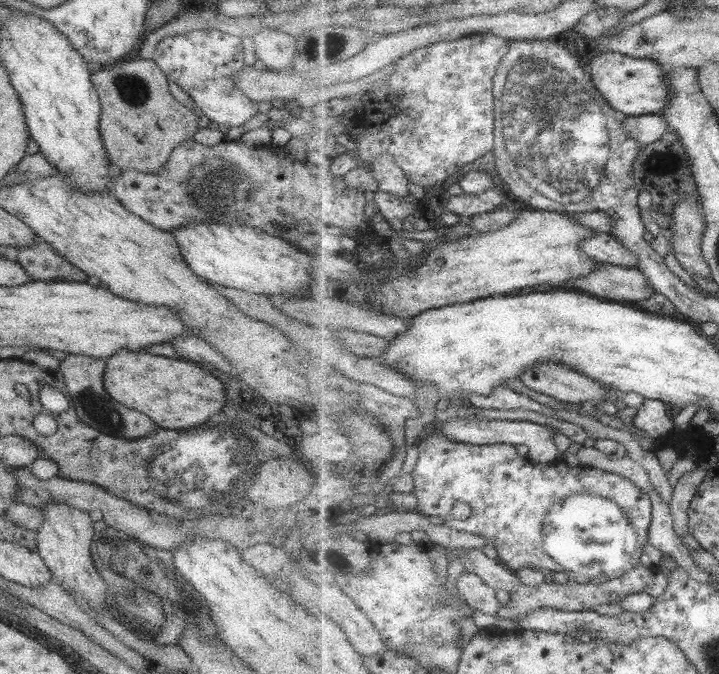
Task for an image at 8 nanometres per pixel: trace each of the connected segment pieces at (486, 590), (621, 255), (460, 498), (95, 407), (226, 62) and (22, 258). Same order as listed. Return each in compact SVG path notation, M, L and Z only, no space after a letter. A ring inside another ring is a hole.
M465 571L456 585L469 605L485 614L499 616L503 605L498 601L496 588L490 586L479 574Z
M597 231L597 234L587 238L581 247L601 263L628 268L638 267L641 264L640 255L630 250L612 233Z
M432 435L422 440L418 449L420 458L412 473L414 494L419 499L416 510L445 518L446 525L454 530L487 536L497 549L497 558L507 563L511 570L517 572L522 568L535 567L554 570L554 557L546 550L545 543L548 513L560 501L580 493L608 498L627 512L639 541L633 561L622 574L641 563L644 548L649 542L654 505L652 496L633 480L600 468L572 467L566 460L536 464L528 455L525 458L520 456L513 444L478 446ZM455 501L472 506L473 513L468 519L454 518Z
M68 354L68 357L60 362L59 371L64 375L64 382L68 388L66 393L70 397L73 410L76 410L78 419L83 424L95 428L104 434L123 438L126 440L137 439L148 436L158 426L148 416L124 406L115 398L112 398L104 388L104 370L106 362L104 359L86 357L78 354Z
M214 29L192 30L174 36L165 36L155 47L153 59L166 74L167 79L181 86L214 125L226 124L229 128L234 128L246 124L255 114L258 114L258 103L246 96L233 79L233 74L237 74L245 67L245 52L241 37Z
M38 238L38 241L32 246L17 249L16 260L35 280L85 283L88 280L89 275L60 256L56 248L42 239Z

